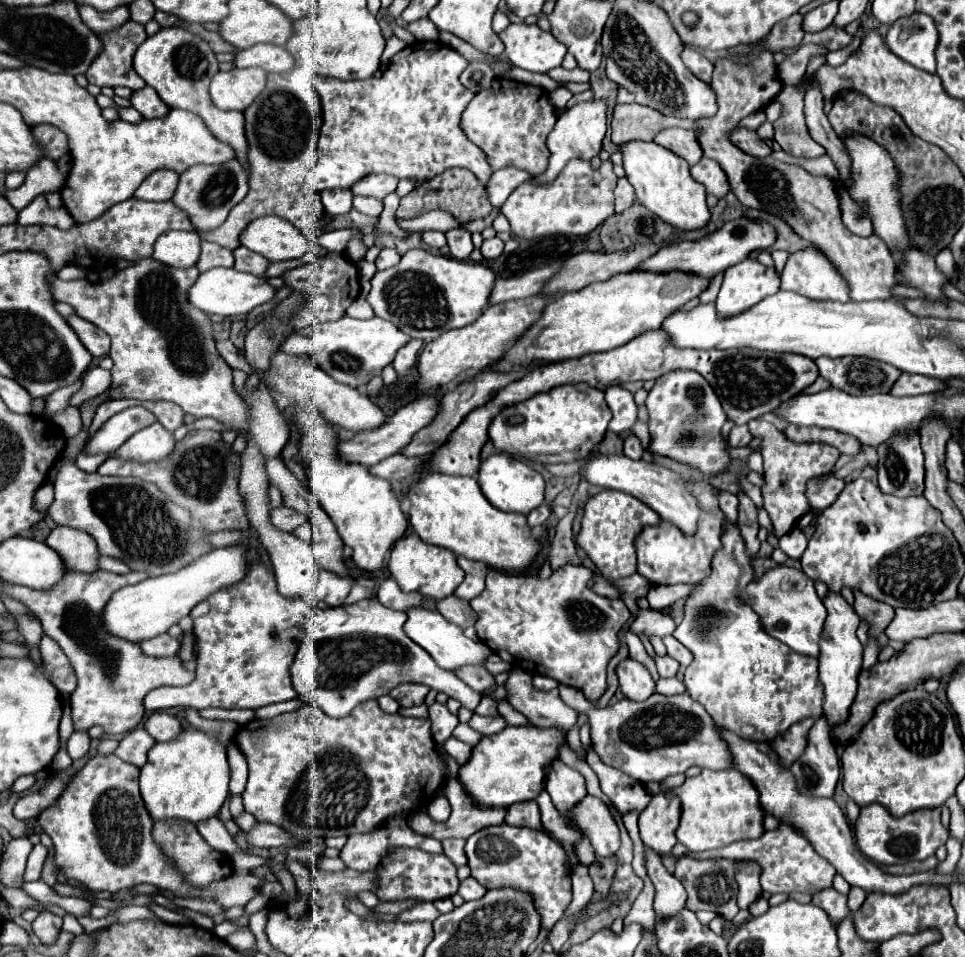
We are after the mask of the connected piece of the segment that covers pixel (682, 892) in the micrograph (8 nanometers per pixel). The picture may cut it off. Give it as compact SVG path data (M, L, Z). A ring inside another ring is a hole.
M645 848L645 856L647 856L649 878L657 890L657 894L655 894L657 922L667 920L667 918L675 916L679 911L686 908L686 890L675 876L671 876L665 870L665 866L661 864L661 858L655 852L649 852L649 848Z

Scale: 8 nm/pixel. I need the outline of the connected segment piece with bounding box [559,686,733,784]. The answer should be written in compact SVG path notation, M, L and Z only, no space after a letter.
M559 686L559 692L571 708L589 716L591 744L601 762L619 768L623 774L643 784L653 780L663 782L665 776L685 772L689 766L711 770L733 768L731 754L715 722L705 712L705 708L687 694L663 696L655 692L645 702L633 702L625 698L613 706L595 708L593 702L589 702L579 690L571 686Z

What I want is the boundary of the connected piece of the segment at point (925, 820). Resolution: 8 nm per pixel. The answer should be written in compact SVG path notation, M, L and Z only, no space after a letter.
M871 804L861 808L859 820L855 824L855 840L859 850L875 864L905 864L913 860L925 860L935 854L949 838L947 828L941 824L941 810L915 810L903 818L893 818L881 804Z

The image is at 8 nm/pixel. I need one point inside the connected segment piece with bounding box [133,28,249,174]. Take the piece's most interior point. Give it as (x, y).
(179, 65)

